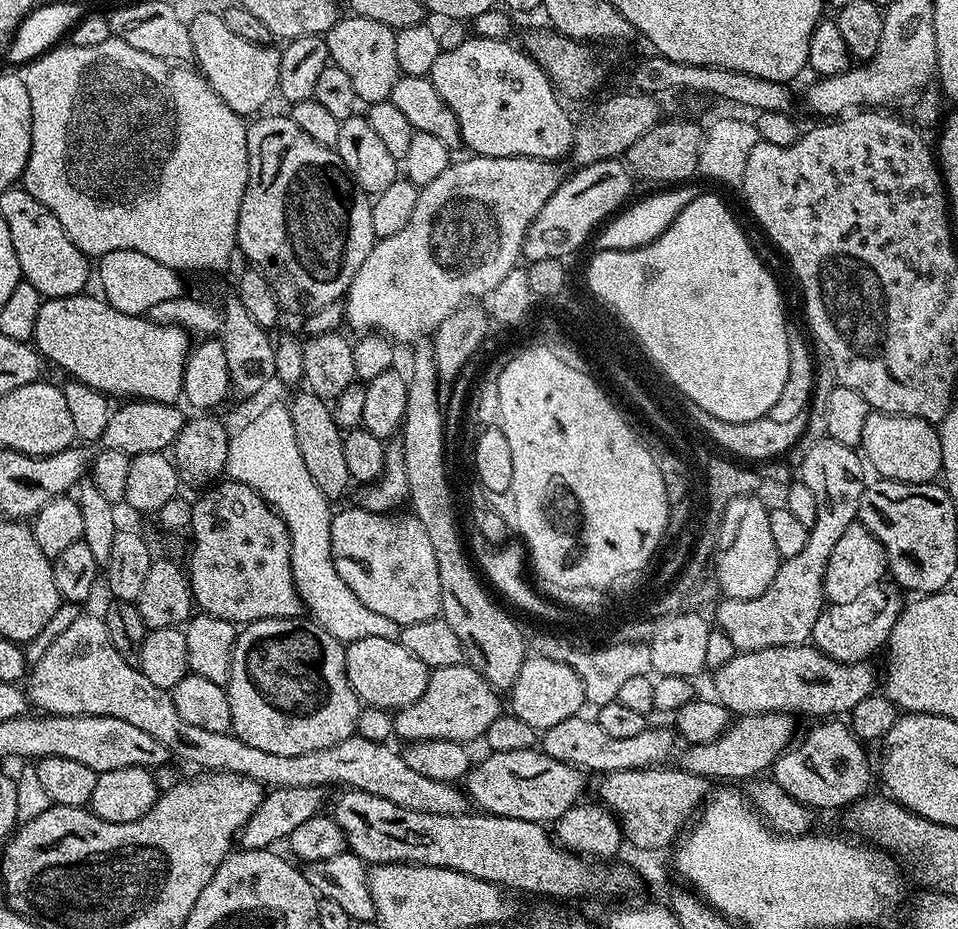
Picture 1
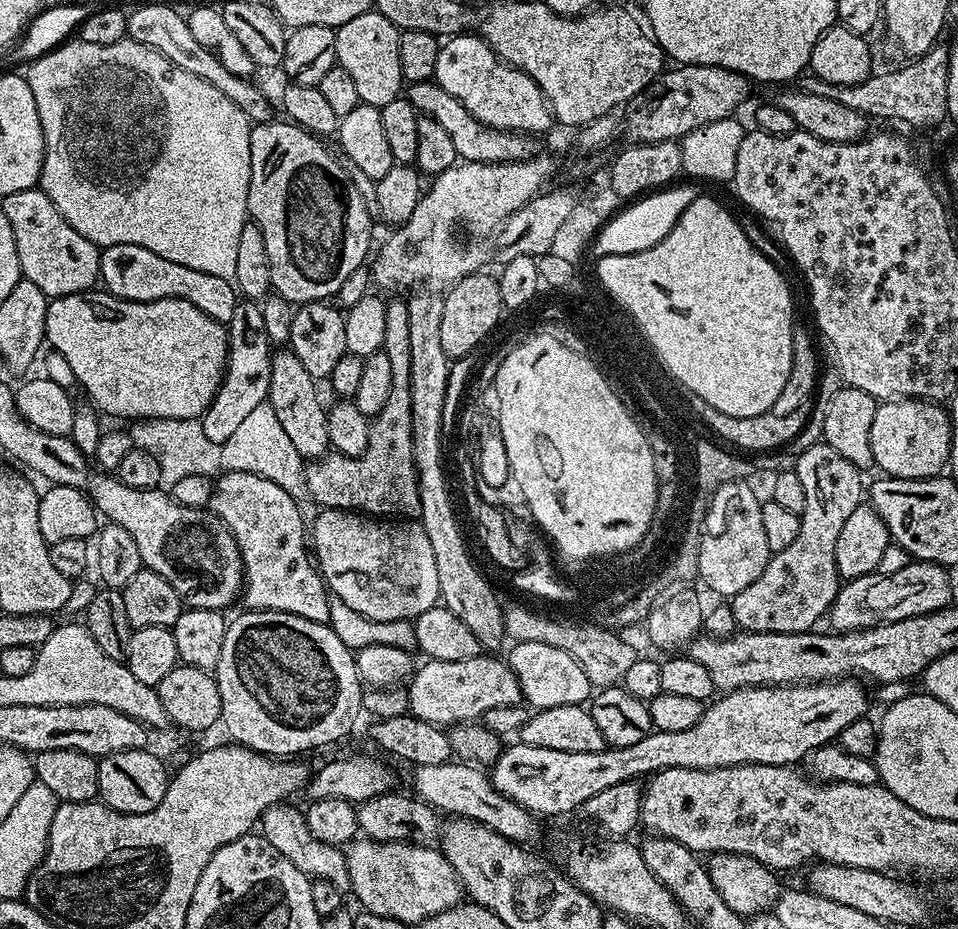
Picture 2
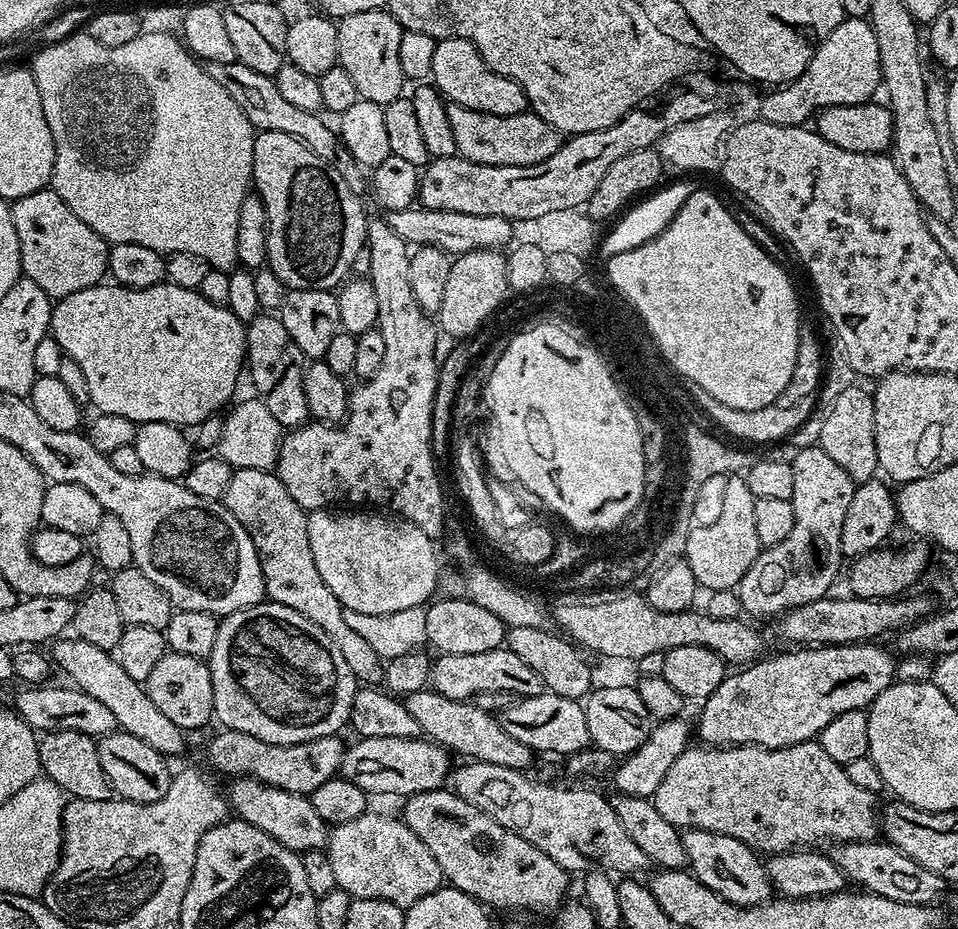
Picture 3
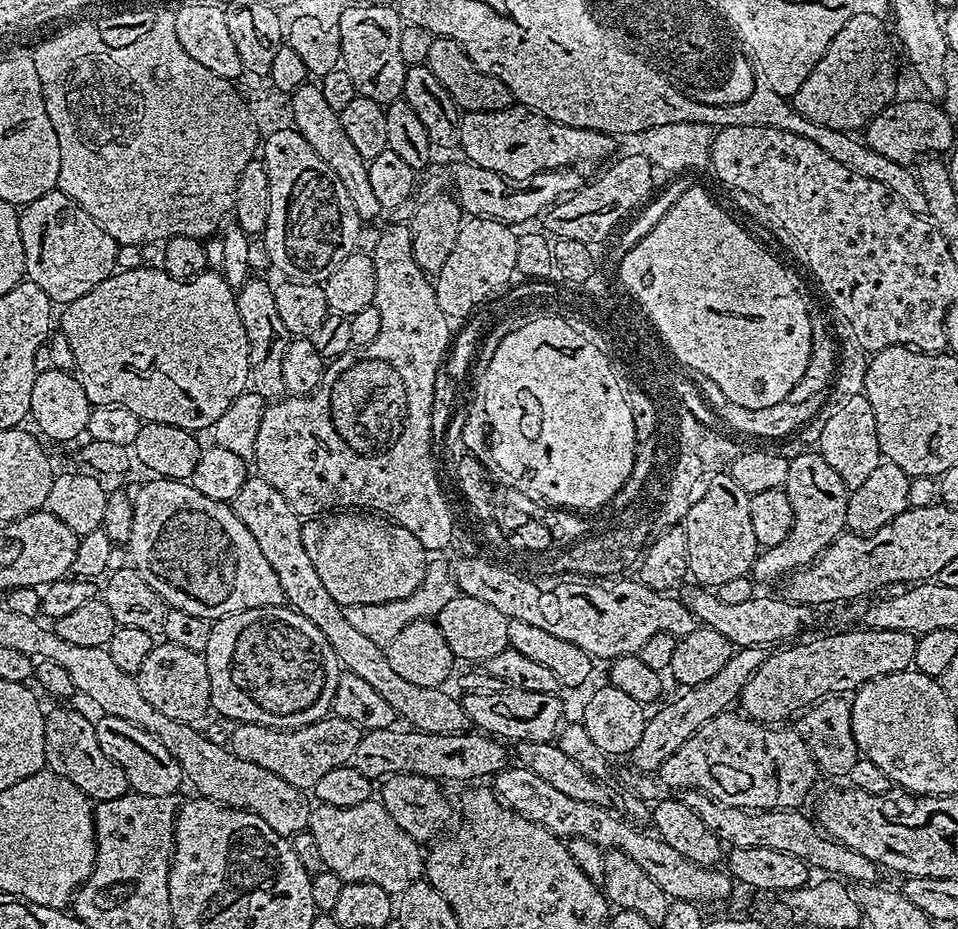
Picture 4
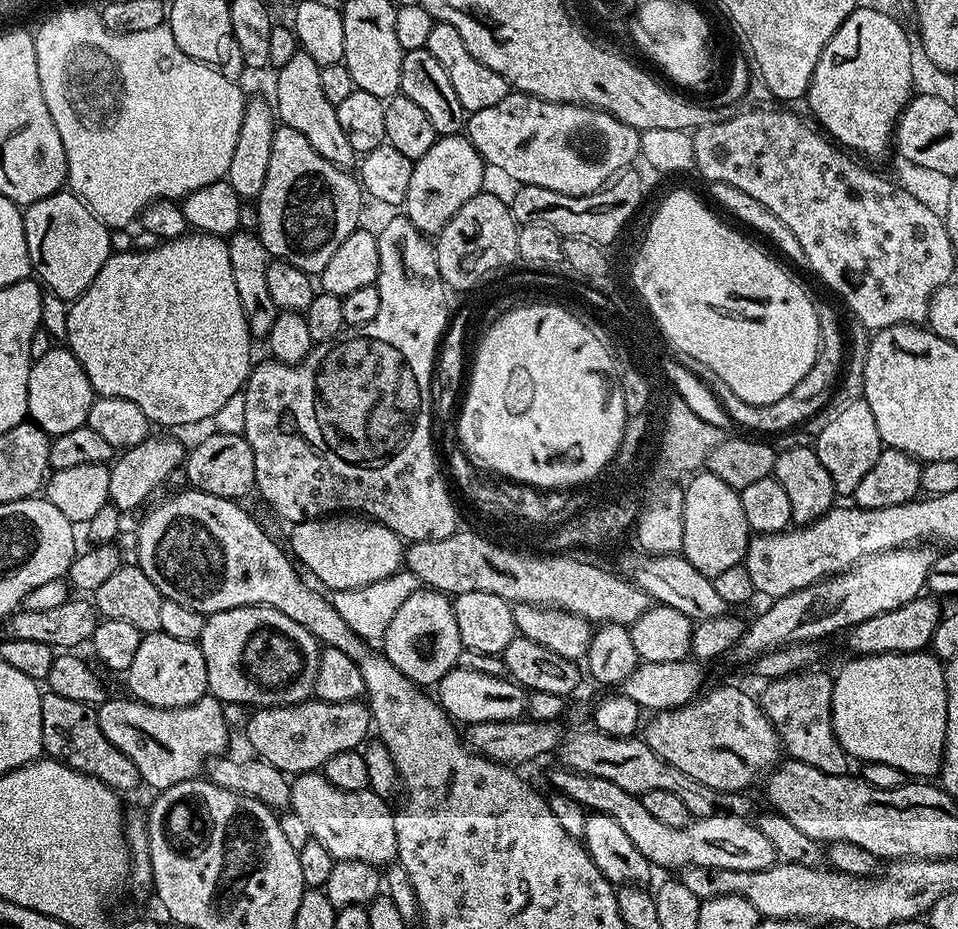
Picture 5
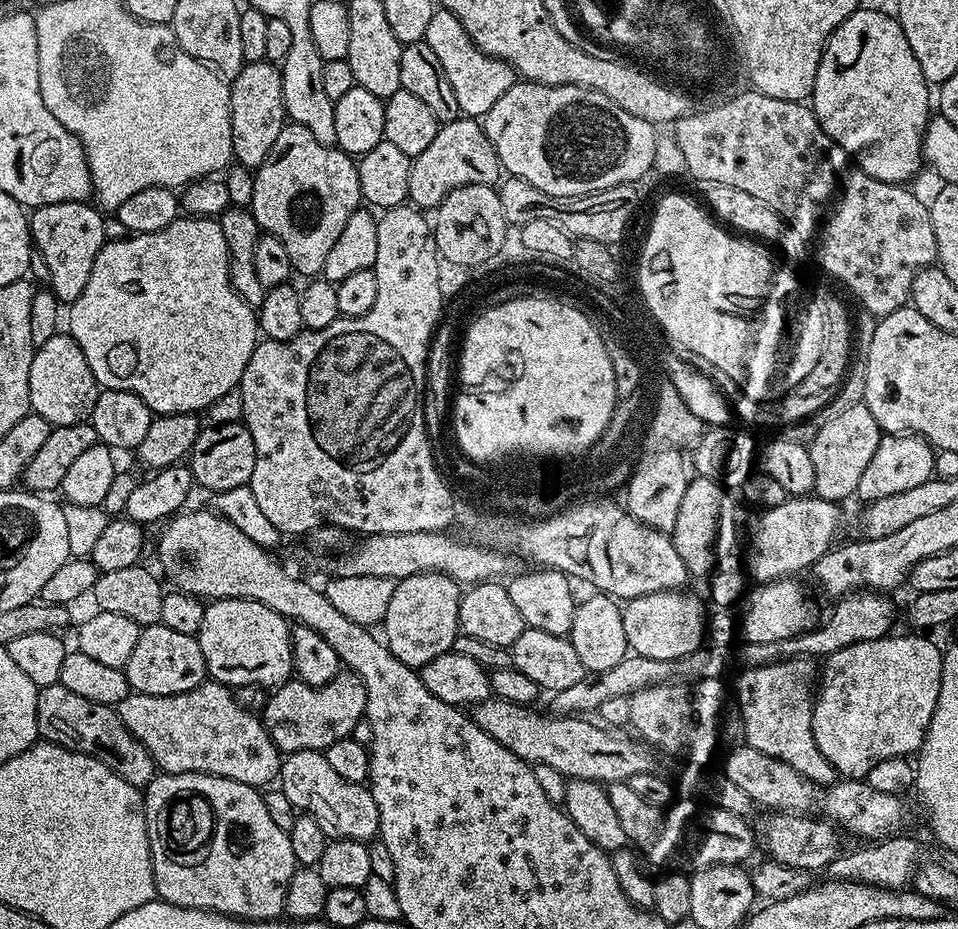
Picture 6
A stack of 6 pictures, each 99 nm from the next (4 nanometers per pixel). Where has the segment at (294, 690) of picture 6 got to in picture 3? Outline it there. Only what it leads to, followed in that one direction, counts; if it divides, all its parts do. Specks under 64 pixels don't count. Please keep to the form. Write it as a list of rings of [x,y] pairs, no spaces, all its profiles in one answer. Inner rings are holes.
[[[224,728],[213,735],[206,747],[206,754],[209,762],[218,771],[225,772],[228,778],[251,778],[262,784],[290,790],[299,796],[308,796],[318,790],[322,782],[339,773],[346,747],[345,741],[340,739],[339,735],[334,735],[297,744],[271,744],[262,742],[262,738]]]

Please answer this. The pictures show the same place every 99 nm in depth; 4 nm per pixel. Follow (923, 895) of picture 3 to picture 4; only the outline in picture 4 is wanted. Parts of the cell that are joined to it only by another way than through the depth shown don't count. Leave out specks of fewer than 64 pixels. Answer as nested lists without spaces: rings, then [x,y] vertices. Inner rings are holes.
[[[689,788],[682,799],[698,818],[707,826],[708,831],[716,833],[725,845],[735,848],[762,846],[770,850],[782,850],[786,854],[794,854],[802,858],[809,869],[821,868],[821,873],[845,878],[850,882],[875,881],[877,865],[854,850],[850,846],[835,840],[823,831],[815,819],[803,816],[803,811],[794,808],[739,808],[715,800],[697,788]]]

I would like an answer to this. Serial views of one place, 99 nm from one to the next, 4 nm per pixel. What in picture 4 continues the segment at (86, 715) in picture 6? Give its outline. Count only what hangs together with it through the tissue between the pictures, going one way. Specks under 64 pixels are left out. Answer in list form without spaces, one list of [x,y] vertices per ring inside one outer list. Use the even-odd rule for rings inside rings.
[[[51,708],[44,713],[44,729],[46,730],[47,771],[66,778],[66,782],[74,782],[78,790],[82,790],[93,802],[122,798],[128,791],[128,779],[114,762],[114,758],[106,758],[102,746],[98,746],[98,734],[93,717],[83,716],[76,708]]]

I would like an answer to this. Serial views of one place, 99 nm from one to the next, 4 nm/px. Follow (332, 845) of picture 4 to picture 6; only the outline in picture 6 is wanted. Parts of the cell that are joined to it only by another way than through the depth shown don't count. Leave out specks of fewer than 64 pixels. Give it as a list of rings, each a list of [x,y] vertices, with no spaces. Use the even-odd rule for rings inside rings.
[[[323,751],[287,753],[280,762],[278,788],[301,813],[314,817],[320,829],[333,840],[368,842],[379,833],[378,806],[374,806],[372,789],[364,784],[346,782],[346,778],[342,778],[330,767],[330,762],[326,762]]]

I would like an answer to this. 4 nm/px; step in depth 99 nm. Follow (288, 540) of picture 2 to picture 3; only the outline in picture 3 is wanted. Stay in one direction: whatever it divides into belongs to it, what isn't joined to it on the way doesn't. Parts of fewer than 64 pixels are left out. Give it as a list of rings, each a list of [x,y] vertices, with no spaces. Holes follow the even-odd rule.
[[[266,468],[235,469],[230,478],[230,486],[226,486],[226,494],[222,503],[230,510],[230,514],[234,514],[234,518],[238,518],[238,522],[242,522],[246,534],[250,534],[250,542],[254,542],[254,550],[262,566],[267,599],[274,604],[290,606],[290,610],[298,610],[298,614],[310,618],[310,622],[314,622],[314,626],[318,626],[318,630],[322,630],[322,634],[326,634],[330,642],[338,646],[338,651],[342,654],[342,659],[346,661],[346,666],[350,666],[350,674],[354,674],[357,681],[367,682],[372,686],[379,685],[382,680],[380,656],[374,654],[373,648],[352,627],[346,626],[344,621],[346,609],[340,605],[338,598],[334,598],[334,590],[330,590],[330,586],[322,582],[322,574],[318,574],[318,566],[314,566],[314,553],[310,551],[308,512],[302,506],[298,506],[294,498],[290,498],[290,490],[282,486],[275,471]]]

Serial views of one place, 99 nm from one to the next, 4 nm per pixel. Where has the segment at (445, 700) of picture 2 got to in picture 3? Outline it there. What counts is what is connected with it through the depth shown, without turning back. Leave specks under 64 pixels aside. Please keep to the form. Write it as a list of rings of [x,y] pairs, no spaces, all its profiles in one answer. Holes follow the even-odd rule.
[[[507,646],[486,650],[486,654],[440,654],[435,658],[437,660],[433,659],[430,664],[430,684],[446,698],[471,701],[483,692],[513,692],[513,697],[523,698],[545,691],[542,678],[538,678],[538,674],[534,674],[534,670],[530,670],[530,666],[526,666],[526,662],[522,662],[522,658],[518,658],[518,654],[514,654]]]

